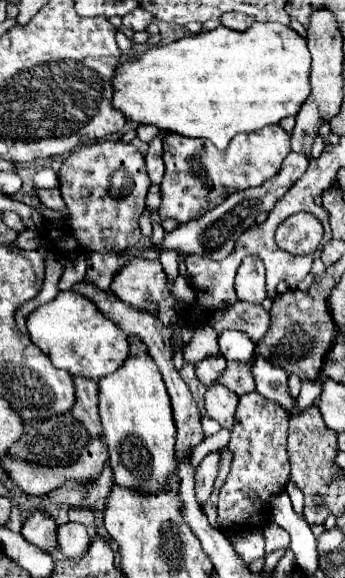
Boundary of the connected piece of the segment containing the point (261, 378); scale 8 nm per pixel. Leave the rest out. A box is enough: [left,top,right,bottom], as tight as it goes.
[252,354,296,410]

